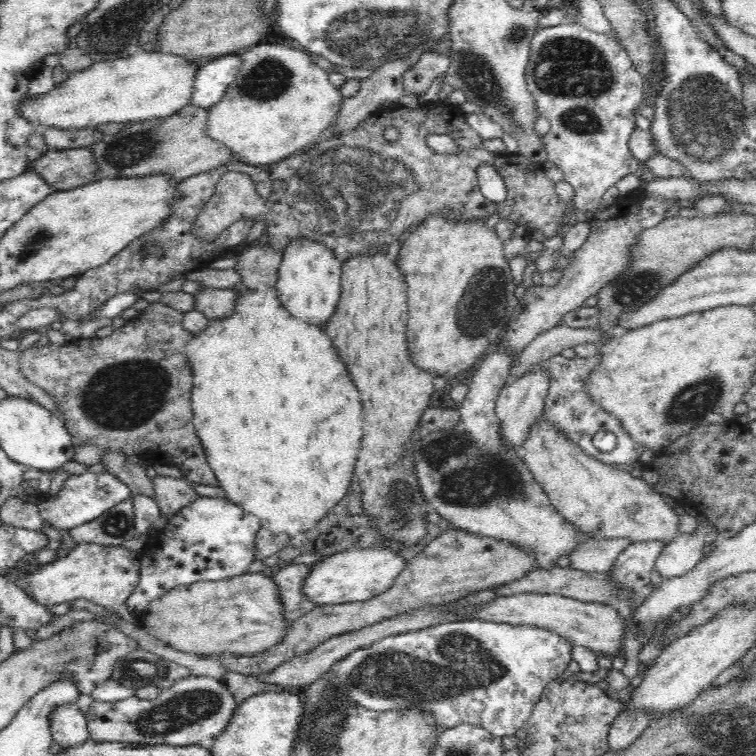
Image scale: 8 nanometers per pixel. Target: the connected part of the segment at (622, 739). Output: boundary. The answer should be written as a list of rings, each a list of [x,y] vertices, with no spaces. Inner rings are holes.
[[[633,711],[632,713],[622,713],[612,723],[607,734],[609,750],[618,752],[634,744],[635,740],[648,728],[648,725],[656,720],[652,713],[644,711]]]

